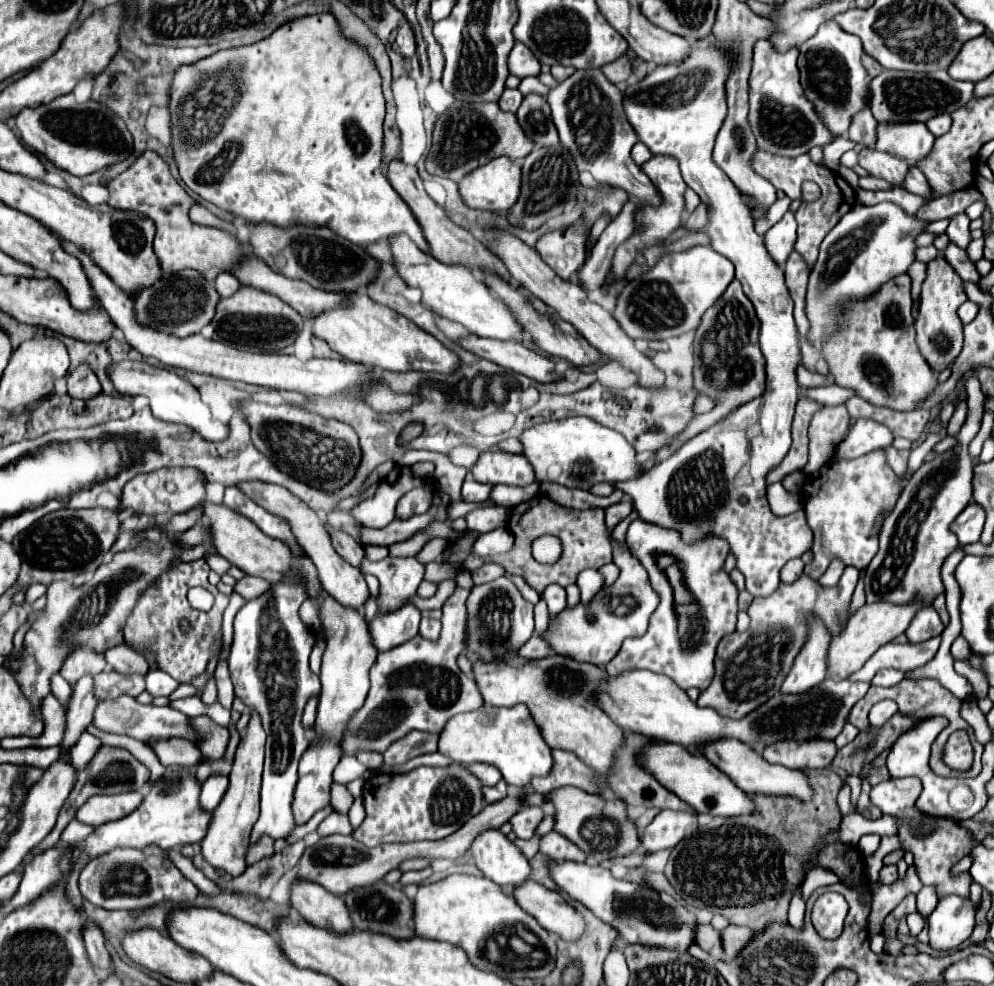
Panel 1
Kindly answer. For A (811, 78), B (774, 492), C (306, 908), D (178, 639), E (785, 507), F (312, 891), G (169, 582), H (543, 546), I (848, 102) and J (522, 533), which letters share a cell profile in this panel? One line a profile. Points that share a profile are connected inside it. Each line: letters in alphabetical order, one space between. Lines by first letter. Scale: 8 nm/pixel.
A I
B E
C F
D G
H
J

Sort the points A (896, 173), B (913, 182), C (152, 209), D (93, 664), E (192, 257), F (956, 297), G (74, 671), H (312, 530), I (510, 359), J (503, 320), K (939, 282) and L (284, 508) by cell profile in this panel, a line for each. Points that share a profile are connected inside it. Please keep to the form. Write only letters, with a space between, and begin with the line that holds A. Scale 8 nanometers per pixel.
A
B
C E
D G
F K
H L
I
J

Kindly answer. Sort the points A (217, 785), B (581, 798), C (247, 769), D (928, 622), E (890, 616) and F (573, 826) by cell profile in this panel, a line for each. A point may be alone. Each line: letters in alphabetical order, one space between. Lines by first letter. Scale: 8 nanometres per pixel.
A
B F
C
D
E

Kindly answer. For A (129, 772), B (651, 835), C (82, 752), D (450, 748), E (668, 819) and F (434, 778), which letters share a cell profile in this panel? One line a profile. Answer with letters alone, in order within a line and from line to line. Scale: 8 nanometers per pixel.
A
B E
C
D
F

